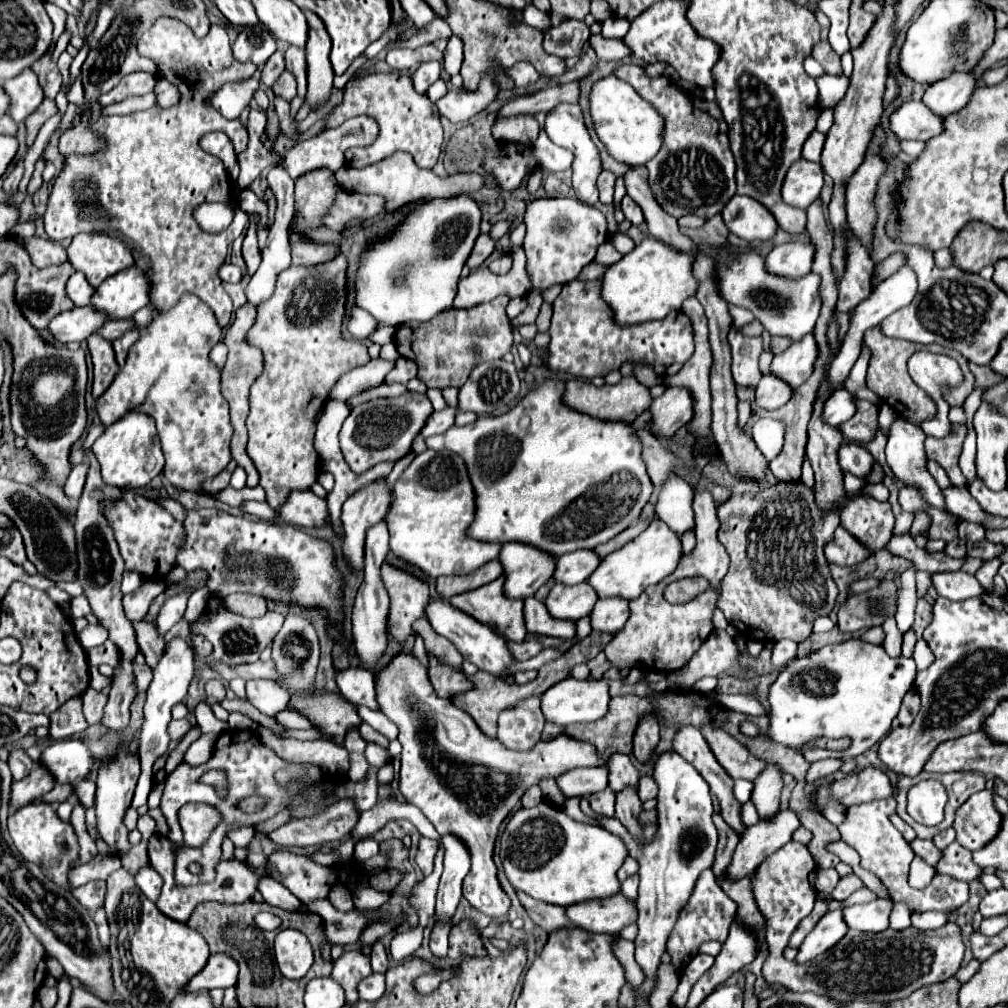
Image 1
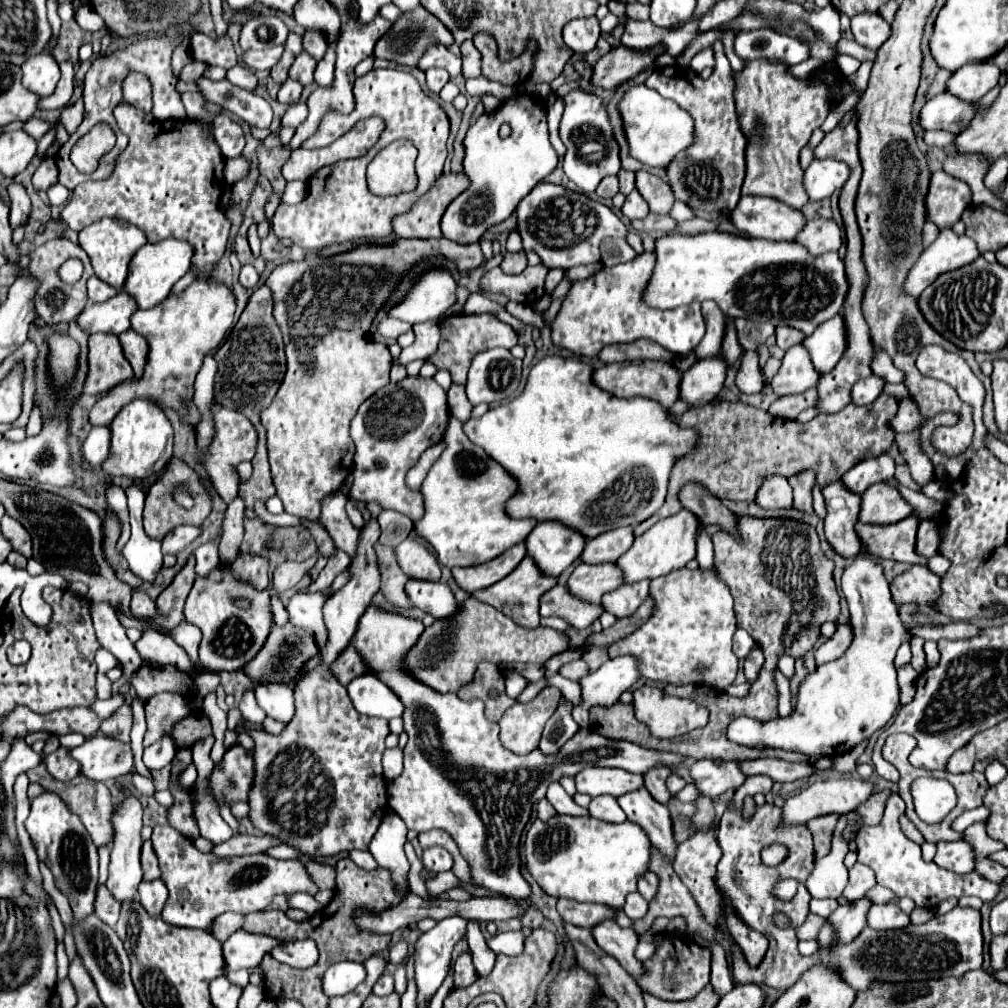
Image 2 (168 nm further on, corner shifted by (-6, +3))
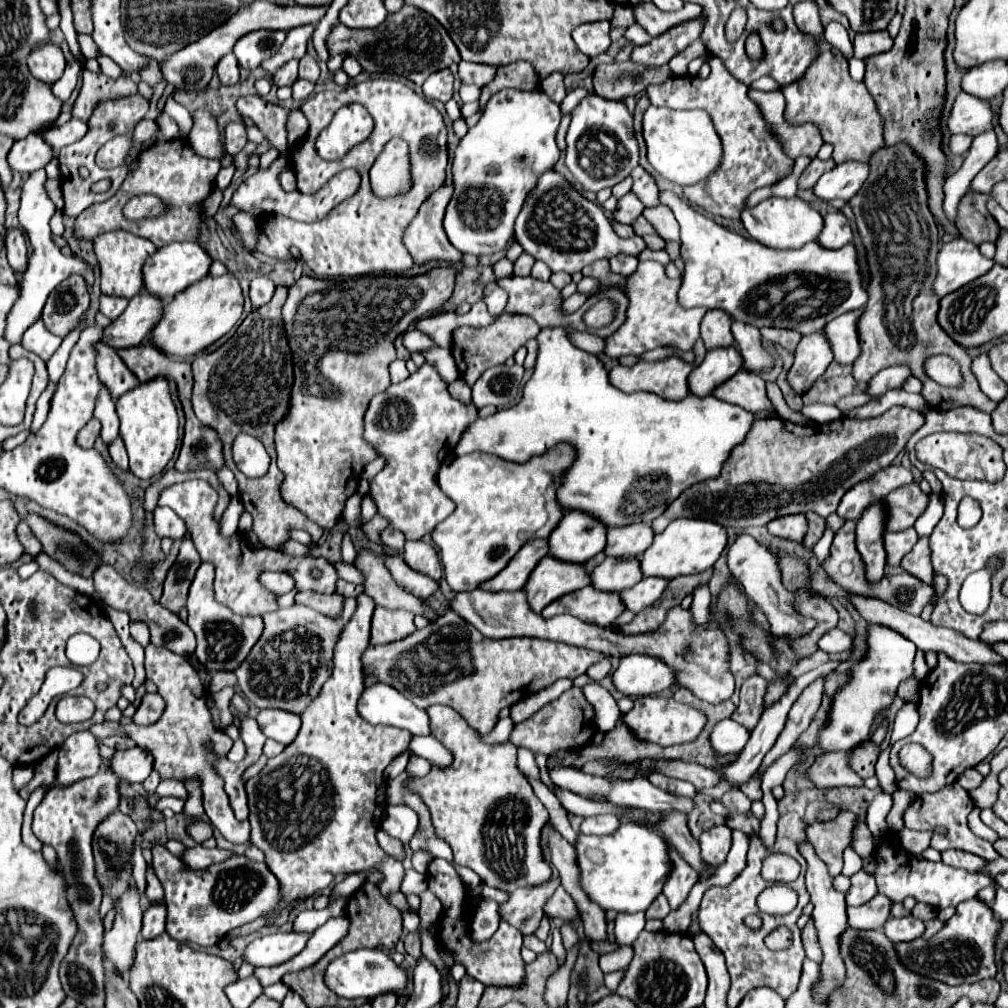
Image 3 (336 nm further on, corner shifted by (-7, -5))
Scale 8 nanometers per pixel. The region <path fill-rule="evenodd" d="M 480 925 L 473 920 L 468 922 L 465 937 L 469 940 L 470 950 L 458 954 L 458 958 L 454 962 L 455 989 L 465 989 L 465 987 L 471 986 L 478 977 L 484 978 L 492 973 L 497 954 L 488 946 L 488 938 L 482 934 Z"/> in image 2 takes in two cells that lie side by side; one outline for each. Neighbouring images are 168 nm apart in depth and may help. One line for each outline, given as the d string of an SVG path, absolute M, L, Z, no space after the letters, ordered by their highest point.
M470 920L465 937L469 940L469 954L471 954L472 965L475 966L476 974L479 978L484 978L492 973L497 954L488 946L488 938L482 934L480 925L480 923Z
M469 951L458 954L456 962L453 965L454 969L454 987L455 989L465 989L471 986L473 982L479 977L476 974L475 966L472 965L472 958Z

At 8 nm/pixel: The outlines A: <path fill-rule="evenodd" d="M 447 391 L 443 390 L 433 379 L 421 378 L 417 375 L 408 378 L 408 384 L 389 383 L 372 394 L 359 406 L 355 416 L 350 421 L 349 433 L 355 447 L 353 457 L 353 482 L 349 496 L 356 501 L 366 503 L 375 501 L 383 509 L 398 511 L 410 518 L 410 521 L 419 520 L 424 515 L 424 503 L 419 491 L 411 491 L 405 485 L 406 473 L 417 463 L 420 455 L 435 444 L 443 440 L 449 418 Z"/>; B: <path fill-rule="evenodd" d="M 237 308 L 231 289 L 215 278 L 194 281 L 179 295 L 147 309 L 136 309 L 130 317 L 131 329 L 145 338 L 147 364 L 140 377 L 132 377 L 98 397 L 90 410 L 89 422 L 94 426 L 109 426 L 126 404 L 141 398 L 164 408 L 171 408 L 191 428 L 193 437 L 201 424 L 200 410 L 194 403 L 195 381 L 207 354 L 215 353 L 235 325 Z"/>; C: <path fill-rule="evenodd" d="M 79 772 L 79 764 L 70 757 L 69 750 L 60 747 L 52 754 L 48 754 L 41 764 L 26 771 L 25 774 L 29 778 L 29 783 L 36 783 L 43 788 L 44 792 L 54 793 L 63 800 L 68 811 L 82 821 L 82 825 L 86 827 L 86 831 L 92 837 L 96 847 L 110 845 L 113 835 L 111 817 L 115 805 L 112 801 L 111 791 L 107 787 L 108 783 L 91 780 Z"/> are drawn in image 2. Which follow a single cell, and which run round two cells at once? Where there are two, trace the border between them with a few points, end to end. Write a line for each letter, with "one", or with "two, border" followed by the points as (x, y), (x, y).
A: one
B: one
C: two, border (42, 761), (47, 771), (56, 779), (66, 780), (78, 774)

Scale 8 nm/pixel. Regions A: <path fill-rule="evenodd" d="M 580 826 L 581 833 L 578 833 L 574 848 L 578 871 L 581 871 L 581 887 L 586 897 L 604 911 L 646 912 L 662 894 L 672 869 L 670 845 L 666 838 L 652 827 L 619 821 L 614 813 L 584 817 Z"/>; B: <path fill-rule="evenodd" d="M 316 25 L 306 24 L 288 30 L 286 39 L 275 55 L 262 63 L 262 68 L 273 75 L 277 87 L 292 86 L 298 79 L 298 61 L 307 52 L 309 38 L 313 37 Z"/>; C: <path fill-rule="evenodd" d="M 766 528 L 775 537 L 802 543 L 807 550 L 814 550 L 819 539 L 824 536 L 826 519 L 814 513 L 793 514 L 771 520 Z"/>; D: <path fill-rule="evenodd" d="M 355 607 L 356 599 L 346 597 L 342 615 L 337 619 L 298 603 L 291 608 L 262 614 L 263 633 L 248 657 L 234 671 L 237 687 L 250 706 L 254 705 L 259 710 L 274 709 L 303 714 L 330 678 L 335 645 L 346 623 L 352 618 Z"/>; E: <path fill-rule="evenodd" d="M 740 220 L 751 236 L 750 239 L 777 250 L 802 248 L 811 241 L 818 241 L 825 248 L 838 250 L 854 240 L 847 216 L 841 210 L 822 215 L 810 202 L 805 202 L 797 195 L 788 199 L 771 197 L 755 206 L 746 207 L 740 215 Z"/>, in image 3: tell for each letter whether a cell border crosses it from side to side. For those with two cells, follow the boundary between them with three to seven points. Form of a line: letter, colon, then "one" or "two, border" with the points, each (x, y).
A: two, border (622, 821), (612, 833), (602, 835), (581, 833)
B: two, border (297, 61), (294, 58), (289, 59), (271, 73)
C: two, border (806, 515), (807, 529), (803, 542)
D: one
E: two, border (824, 215), (824, 224), (818, 234), (818, 240)

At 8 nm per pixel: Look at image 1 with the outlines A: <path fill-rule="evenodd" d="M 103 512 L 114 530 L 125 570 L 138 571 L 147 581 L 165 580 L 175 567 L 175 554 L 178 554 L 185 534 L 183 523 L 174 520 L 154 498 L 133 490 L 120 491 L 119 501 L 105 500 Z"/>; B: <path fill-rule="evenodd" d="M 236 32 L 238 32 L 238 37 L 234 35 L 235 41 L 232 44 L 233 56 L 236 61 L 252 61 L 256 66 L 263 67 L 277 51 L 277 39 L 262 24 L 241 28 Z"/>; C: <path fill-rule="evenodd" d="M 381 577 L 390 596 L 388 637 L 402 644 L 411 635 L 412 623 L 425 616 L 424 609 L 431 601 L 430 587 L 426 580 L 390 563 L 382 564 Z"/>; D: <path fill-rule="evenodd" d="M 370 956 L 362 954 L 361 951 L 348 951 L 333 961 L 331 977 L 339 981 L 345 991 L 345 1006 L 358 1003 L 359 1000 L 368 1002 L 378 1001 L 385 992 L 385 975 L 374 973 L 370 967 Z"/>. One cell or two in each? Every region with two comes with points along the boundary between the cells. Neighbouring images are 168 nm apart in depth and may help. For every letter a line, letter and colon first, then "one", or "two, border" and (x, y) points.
A: one
B: one
C: one
D: two, border (372, 972), (357, 985), (356, 990), (359, 999)

